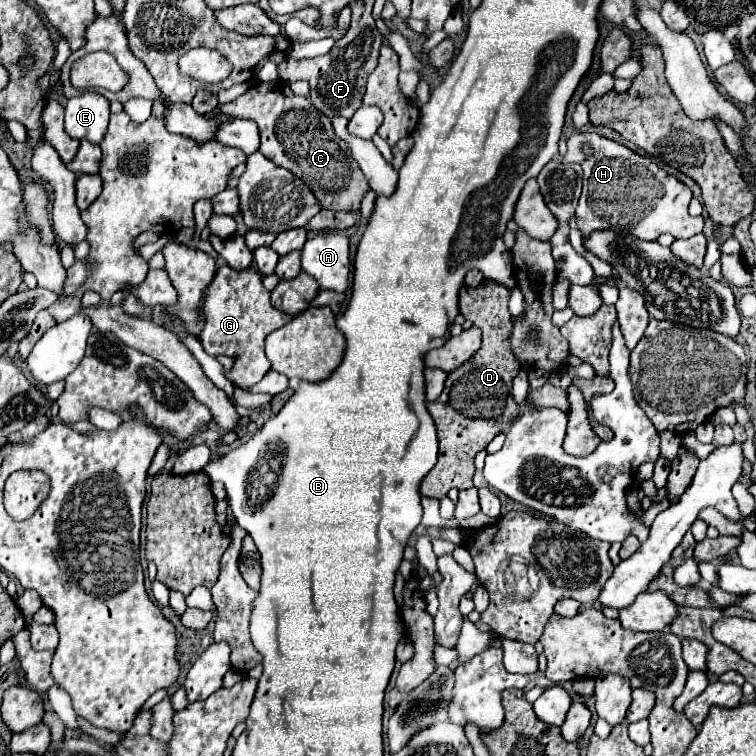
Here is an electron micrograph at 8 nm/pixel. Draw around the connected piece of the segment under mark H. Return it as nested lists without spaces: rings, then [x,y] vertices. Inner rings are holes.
[[[573,134],[567,148],[563,162],[579,162],[583,168],[583,194],[577,206],[577,226],[583,236],[613,228],[631,232],[641,240],[657,240],[665,232],[675,238],[691,238],[703,230],[703,218],[693,218],[687,212],[691,190],[651,160],[599,134]],[[583,144],[591,146],[591,156],[585,156]]]

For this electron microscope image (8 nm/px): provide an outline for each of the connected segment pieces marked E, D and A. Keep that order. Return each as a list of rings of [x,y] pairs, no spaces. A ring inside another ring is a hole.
[[[85,92],[67,100],[65,132],[77,140],[99,144],[109,124],[109,102],[95,92]]]
[[[485,280],[479,288],[463,286],[459,294],[459,310],[463,318],[469,318],[473,326],[483,330],[483,346],[469,362],[465,362],[461,368],[447,376],[443,394],[435,402],[427,404],[437,426],[439,460],[421,482],[423,496],[439,500],[451,488],[471,488],[471,478],[475,474],[475,454],[487,448],[487,444],[497,434],[507,432],[519,416],[519,406],[511,394],[511,382],[519,372],[519,362],[515,360],[515,354],[509,344],[513,328],[513,318],[507,308],[509,296],[511,290],[493,280]]]
[[[343,232],[317,234],[301,250],[301,268],[313,276],[321,288],[345,292],[349,286],[349,242]]]

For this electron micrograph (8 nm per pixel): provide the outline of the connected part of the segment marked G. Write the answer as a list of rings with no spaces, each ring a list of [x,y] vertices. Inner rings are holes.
[[[225,262],[219,264],[219,270],[215,278],[211,280],[207,292],[205,292],[205,328],[199,336],[203,350],[209,356],[229,356],[233,358],[233,368],[225,370],[225,376],[239,386],[241,390],[249,390],[253,384],[257,384],[269,370],[271,362],[267,360],[263,352],[263,344],[267,334],[273,330],[285,326],[291,316],[287,316],[281,310],[275,310],[269,302],[269,292],[261,284],[261,274],[255,268],[245,270],[233,270]]]

